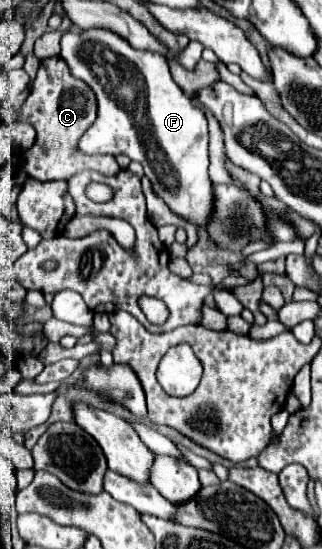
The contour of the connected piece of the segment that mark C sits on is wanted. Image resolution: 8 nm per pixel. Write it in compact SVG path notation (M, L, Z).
M52 56L40 62L34 86L22 106L20 120L26 120L36 130L36 142L24 154L24 170L40 182L68 180L74 172L98 170L106 176L114 176L120 170L116 160L104 160L104 156L86 156L78 152L78 140L96 120L96 96L82 82L70 76L66 62L60 56Z

